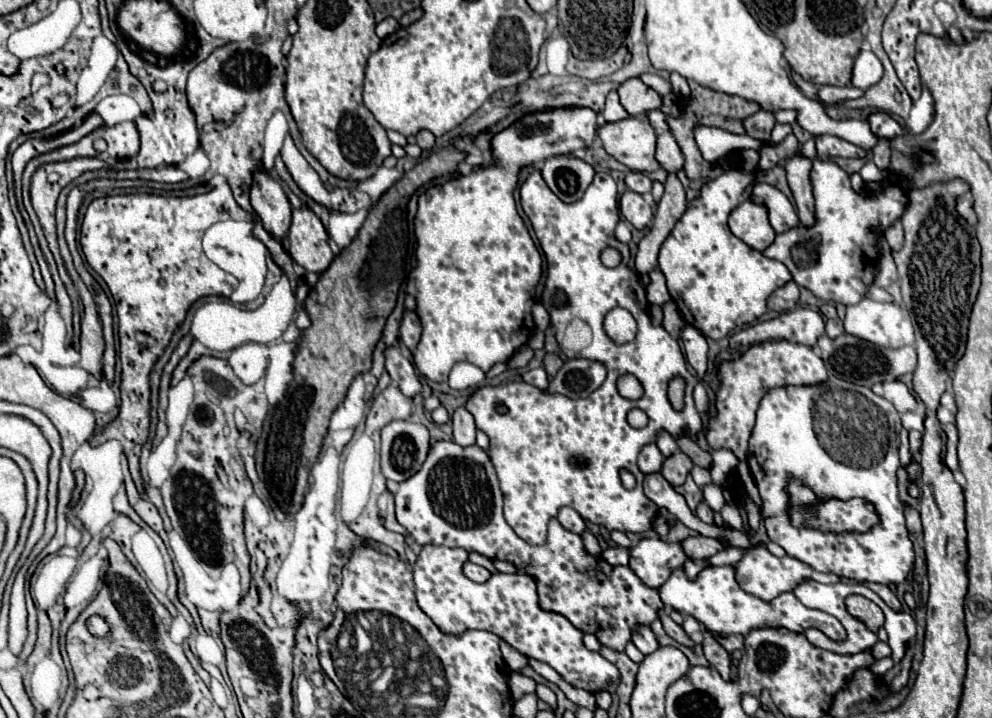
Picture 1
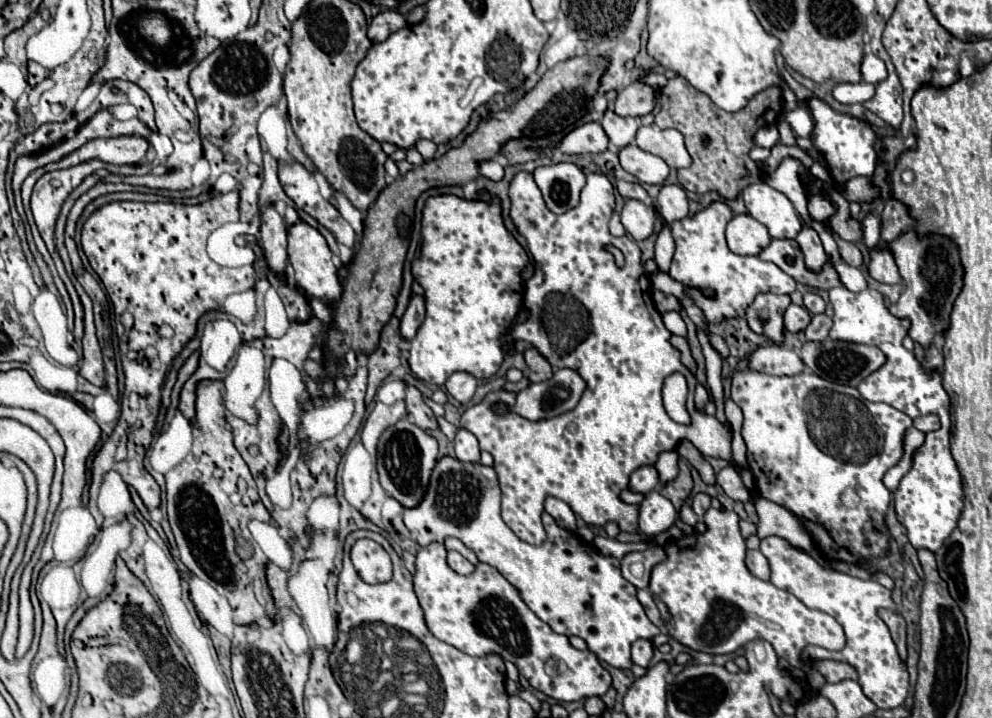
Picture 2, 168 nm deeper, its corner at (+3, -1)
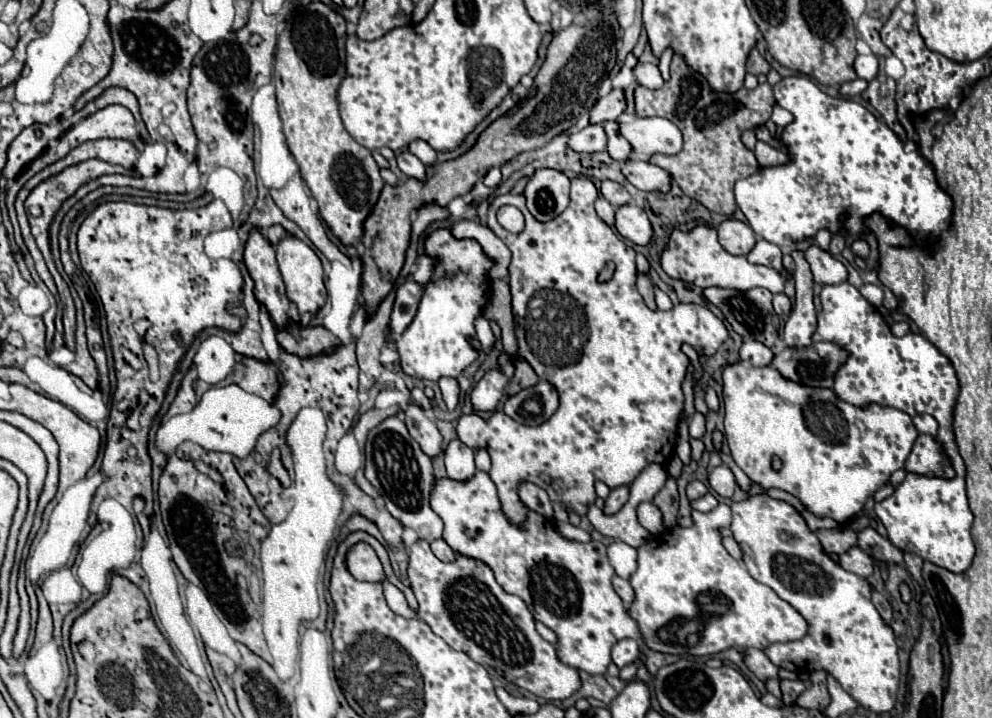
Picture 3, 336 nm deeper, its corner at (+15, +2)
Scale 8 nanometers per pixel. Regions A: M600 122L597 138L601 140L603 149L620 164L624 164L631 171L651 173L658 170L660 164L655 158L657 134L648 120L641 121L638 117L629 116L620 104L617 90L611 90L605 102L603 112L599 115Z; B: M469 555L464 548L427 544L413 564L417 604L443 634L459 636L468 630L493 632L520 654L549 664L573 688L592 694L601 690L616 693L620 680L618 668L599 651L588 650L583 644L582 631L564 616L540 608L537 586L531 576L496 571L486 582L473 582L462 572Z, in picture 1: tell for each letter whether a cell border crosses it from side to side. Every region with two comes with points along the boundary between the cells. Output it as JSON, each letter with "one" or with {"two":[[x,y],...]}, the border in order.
{"A":{"two":[[629,116],[614,122],[602,122]]},"B":"one"}

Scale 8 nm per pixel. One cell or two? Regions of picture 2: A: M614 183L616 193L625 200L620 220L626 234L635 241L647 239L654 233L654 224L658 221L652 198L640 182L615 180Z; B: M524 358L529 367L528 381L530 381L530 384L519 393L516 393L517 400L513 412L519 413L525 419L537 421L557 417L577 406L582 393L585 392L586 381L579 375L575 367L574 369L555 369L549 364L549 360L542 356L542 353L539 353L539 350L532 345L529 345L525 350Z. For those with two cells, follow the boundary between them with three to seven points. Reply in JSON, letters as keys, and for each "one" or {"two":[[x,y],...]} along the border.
{"A":{"two":[[625,200],[633,198],[651,206]]},"B":{"two":[[555,369],[553,374],[545,380],[530,382]]}}

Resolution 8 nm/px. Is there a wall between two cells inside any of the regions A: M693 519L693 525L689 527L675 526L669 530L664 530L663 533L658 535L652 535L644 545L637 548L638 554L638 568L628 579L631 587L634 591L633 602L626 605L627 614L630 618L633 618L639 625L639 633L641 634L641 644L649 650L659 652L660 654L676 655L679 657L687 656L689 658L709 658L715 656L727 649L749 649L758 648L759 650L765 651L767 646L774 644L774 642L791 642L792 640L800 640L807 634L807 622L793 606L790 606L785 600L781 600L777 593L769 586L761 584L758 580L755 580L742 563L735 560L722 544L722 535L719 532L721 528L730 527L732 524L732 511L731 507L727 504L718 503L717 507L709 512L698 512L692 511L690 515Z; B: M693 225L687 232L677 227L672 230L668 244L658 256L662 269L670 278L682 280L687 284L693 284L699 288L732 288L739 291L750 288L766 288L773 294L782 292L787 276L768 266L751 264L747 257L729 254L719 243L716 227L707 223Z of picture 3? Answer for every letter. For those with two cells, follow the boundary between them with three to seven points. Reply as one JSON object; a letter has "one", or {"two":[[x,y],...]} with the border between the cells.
{"A":"one","B":"one"}

